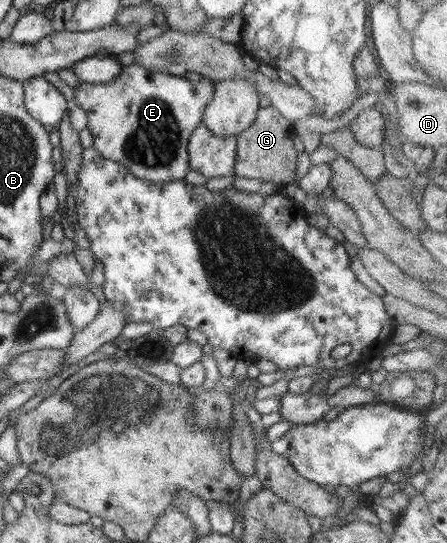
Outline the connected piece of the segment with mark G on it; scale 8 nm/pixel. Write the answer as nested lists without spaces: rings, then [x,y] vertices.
[[[274,106],[260,108],[254,123],[235,136],[237,139],[237,158],[234,171],[237,176],[272,181],[279,186],[290,183],[294,179],[298,152],[293,144],[292,123]]]

